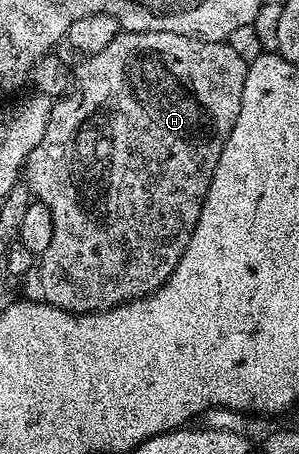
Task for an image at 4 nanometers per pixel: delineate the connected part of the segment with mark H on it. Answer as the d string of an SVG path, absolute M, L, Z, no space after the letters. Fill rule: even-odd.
M123 31L113 41L109 41L101 53L86 56L82 60L83 64L74 68L73 90L52 106L49 125L45 125L45 137L41 137L41 145L29 153L25 168L25 182L32 196L44 203L49 213L53 213L53 241L49 241L49 249L45 249L45 253L37 259L39 287L43 290L42 298L46 302L72 311L75 315L108 311L151 295L171 276L173 269L177 269L189 245L189 237L193 237L193 229L197 229L213 173L221 161L221 149L225 149L225 141L229 141L229 133L233 133L233 125L237 125L237 113L241 113L241 93L245 93L248 60L242 59L238 49L231 45L227 41L214 43L181 33Z

